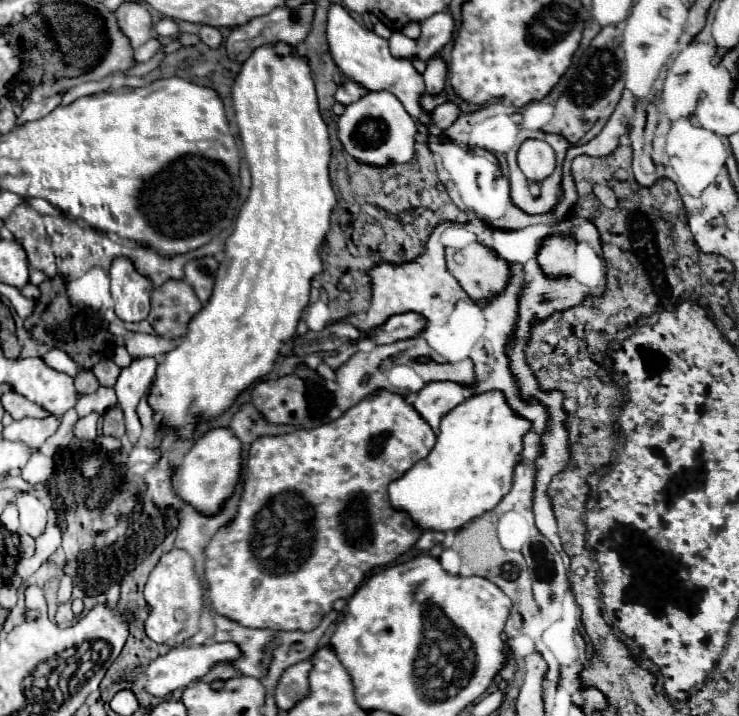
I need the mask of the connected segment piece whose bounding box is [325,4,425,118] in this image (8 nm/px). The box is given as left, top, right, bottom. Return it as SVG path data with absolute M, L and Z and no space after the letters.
M331 4L329 12L327 12L327 44L329 44L329 54L335 62L335 66L339 68L339 72L359 84L365 90L387 90L393 96L399 98L399 102L405 106L405 110L413 116L413 118L421 118L423 110L419 106L419 96L425 94L423 92L423 78L419 72L415 72L413 64L407 60L395 60L391 56L389 41L377 34L373 34L371 30L363 28L343 6L339 4Z

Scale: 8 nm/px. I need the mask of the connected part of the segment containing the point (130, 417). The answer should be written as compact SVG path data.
M139 358L121 370L121 376L117 380L117 386L121 388L121 394L117 394L117 398L125 414L125 426L127 426L127 436L131 444L137 444L141 436L141 424L135 414L135 408L149 388L155 376L155 368L157 368L155 358Z

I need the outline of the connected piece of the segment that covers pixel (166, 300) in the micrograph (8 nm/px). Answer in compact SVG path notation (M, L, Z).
M167 280L151 292L149 324L157 334L169 334L175 340L187 332L187 320L199 312L201 304L185 280Z

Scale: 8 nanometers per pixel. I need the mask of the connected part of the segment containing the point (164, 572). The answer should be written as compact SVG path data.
M173 548L161 556L157 566L147 578L143 590L145 602L149 606L149 616L145 620L145 632L153 642L165 644L167 640L185 642L199 630L199 614L203 608L203 584L195 574L193 558L179 548Z

